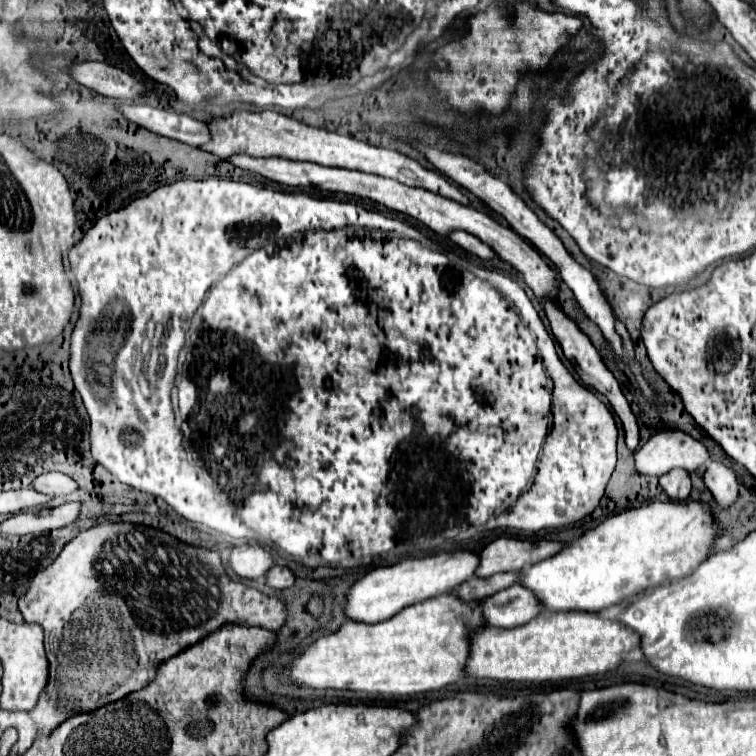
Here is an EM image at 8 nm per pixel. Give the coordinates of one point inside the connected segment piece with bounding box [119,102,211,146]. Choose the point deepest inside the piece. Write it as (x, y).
(179, 127)

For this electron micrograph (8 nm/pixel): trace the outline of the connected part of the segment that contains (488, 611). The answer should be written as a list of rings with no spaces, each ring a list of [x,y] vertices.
[[[513,584],[507,590],[501,590],[483,600],[483,614],[491,626],[499,628],[515,628],[525,622],[537,618],[543,610],[539,610],[539,602],[535,602],[535,594],[525,586]]]

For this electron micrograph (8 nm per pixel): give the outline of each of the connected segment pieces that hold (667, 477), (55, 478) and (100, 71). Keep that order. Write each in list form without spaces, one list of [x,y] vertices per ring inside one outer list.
[[[671,470],[671,474],[663,474],[659,478],[659,484],[671,500],[687,500],[691,492],[691,480],[687,470]]]
[[[47,472],[33,480],[33,488],[43,494],[63,496],[63,494],[71,494],[73,490],[77,490],[77,484],[63,472]]]
[[[103,62],[71,64],[67,74],[75,82],[79,82],[103,96],[117,98],[117,100],[131,100],[145,92],[143,84],[137,78],[133,78],[131,74],[127,74],[121,68],[115,68],[115,66],[103,64]]]

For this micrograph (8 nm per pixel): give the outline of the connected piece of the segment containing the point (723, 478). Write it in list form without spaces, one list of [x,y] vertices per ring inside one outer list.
[[[711,462],[703,474],[705,486],[711,490],[715,502],[719,506],[729,506],[737,500],[737,476],[731,468],[727,468],[721,462]]]

